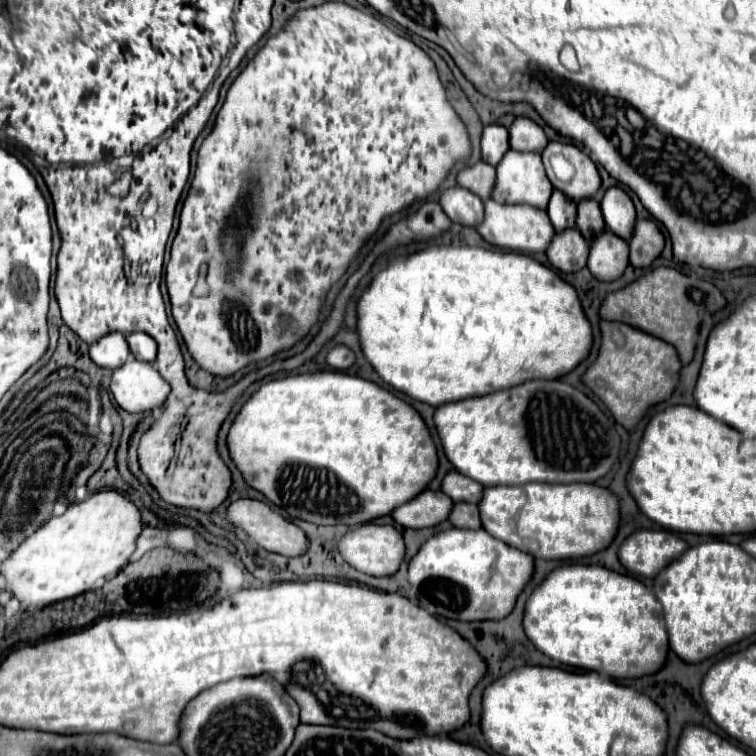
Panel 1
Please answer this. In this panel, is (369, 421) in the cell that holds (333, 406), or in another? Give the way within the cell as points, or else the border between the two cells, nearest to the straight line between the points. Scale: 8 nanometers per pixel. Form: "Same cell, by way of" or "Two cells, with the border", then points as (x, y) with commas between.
Same cell, by way of (351, 409)

